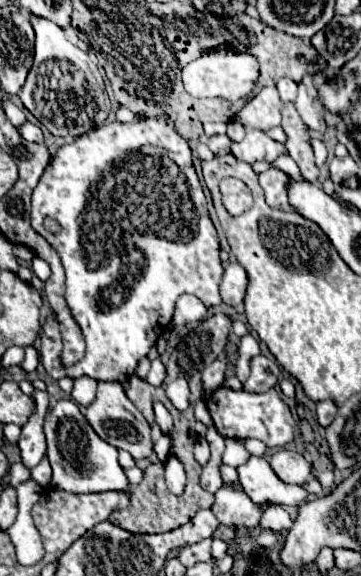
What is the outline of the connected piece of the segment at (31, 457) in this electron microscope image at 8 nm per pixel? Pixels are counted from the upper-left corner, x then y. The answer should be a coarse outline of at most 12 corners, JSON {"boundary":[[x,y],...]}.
{"boundary":[[36,390],[36,410],[18,440],[22,464],[34,468],[46,454],[42,424],[48,394]]}

